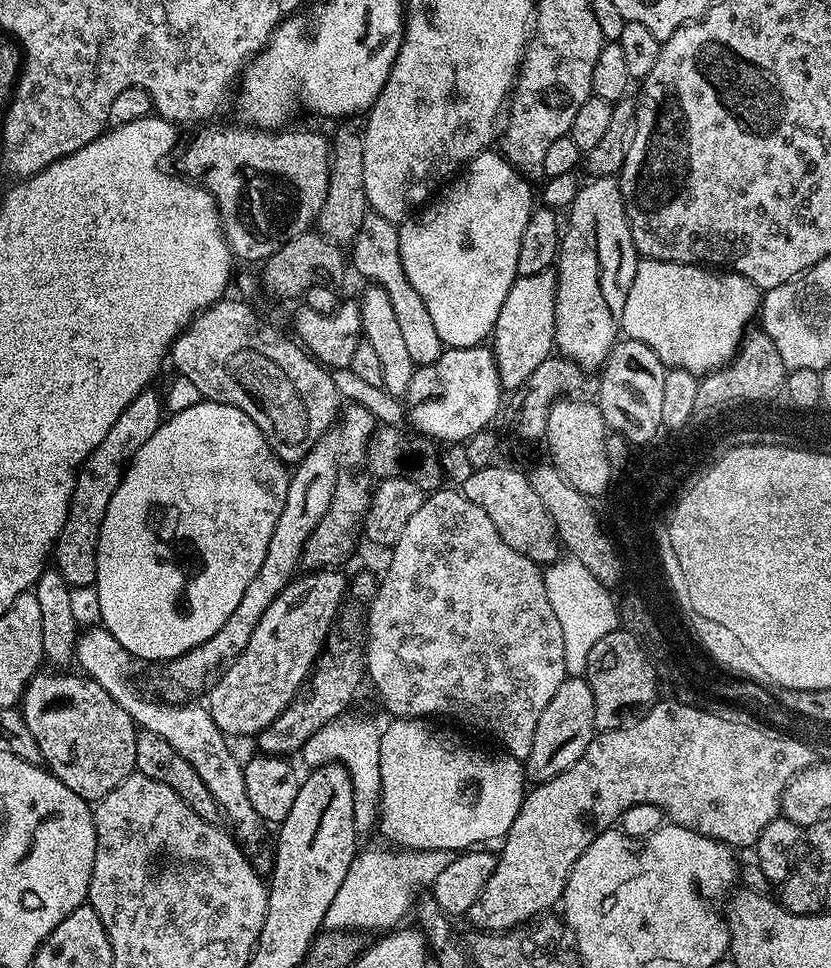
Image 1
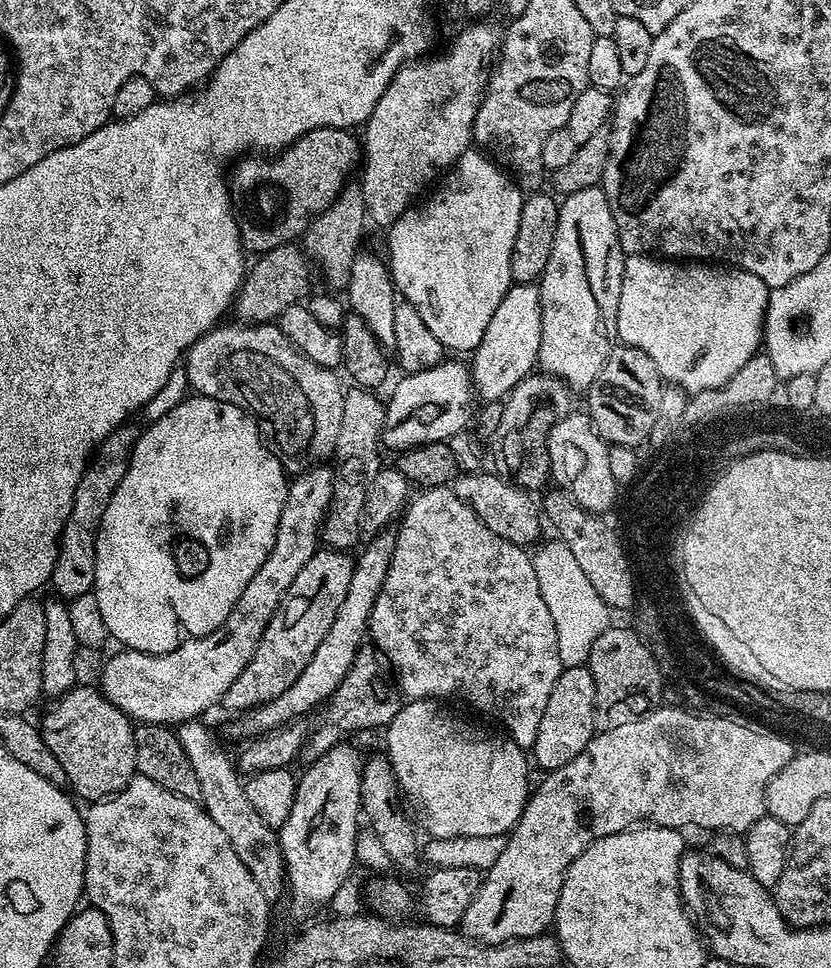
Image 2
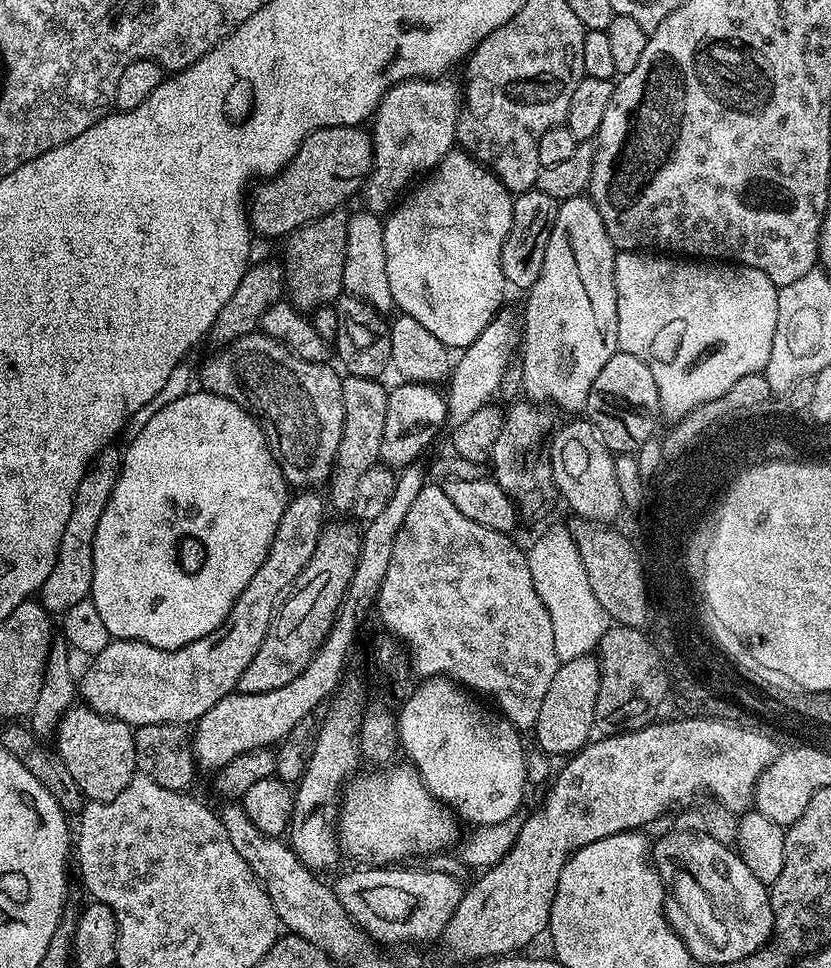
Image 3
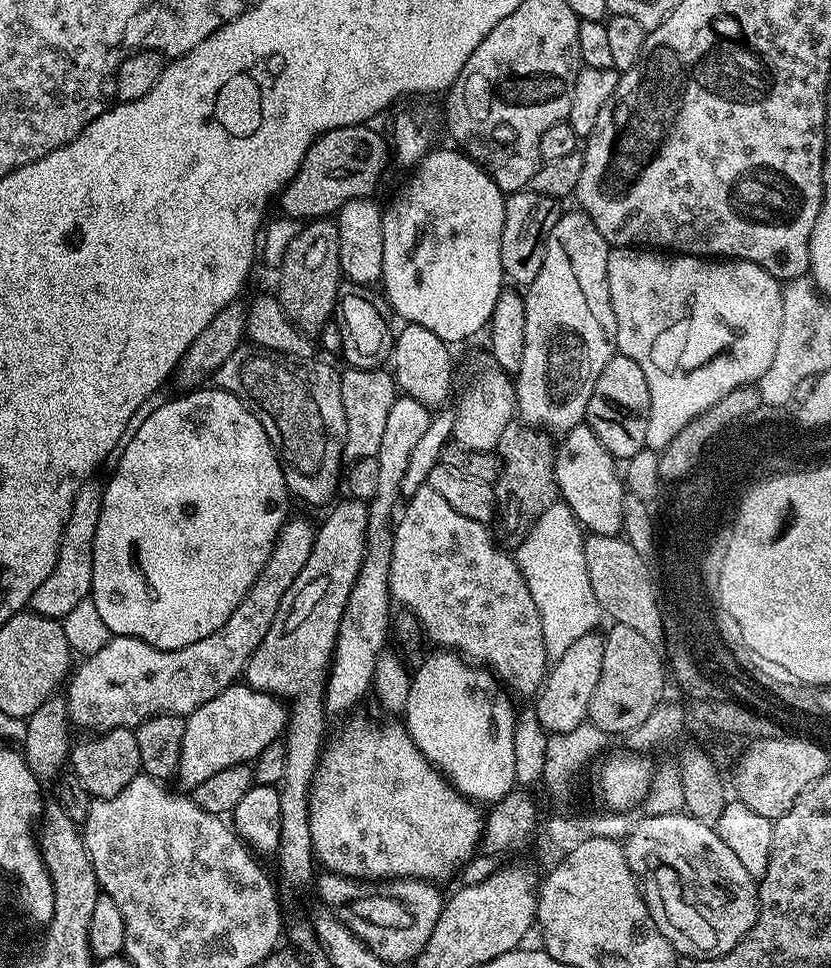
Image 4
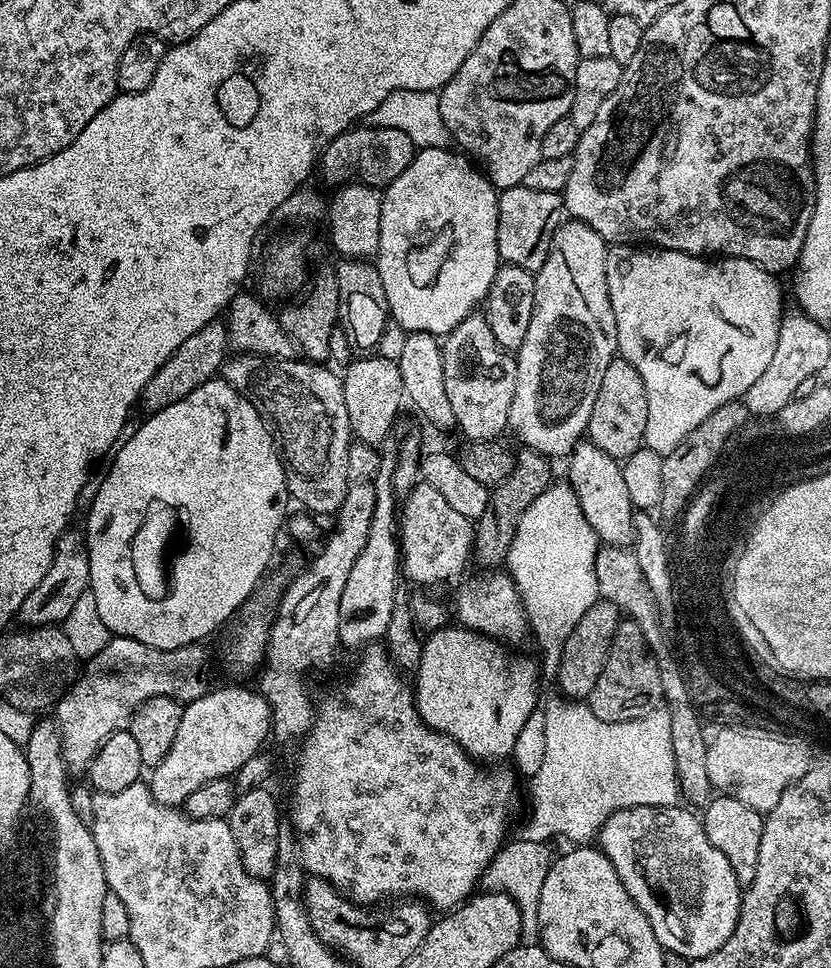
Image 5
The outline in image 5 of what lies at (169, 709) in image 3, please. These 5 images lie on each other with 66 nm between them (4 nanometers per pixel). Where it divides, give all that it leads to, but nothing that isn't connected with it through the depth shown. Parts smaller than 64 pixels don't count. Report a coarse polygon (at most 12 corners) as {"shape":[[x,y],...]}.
{"shape":[[112,636],[54,705],[69,773],[87,773],[142,702],[210,691],[203,643]]}

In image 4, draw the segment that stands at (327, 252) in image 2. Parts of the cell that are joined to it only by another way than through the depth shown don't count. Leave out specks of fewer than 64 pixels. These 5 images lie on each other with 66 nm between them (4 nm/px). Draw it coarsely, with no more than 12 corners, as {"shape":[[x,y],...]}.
{"shape":[[305,223],[290,242],[276,297],[317,335],[335,313],[338,228]]}

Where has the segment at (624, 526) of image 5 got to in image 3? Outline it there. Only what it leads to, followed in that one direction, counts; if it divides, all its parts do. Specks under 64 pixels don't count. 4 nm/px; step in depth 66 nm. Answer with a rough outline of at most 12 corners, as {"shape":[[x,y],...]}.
{"shape":[[587,418],[550,441],[556,491],[600,524],[623,512],[616,456]]}

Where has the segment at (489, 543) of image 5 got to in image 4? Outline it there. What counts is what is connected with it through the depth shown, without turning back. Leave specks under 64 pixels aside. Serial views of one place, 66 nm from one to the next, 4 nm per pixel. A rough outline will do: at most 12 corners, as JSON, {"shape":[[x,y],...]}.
{"shape":[[532,424],[496,452],[495,531],[520,538],[558,500],[556,450]]}

